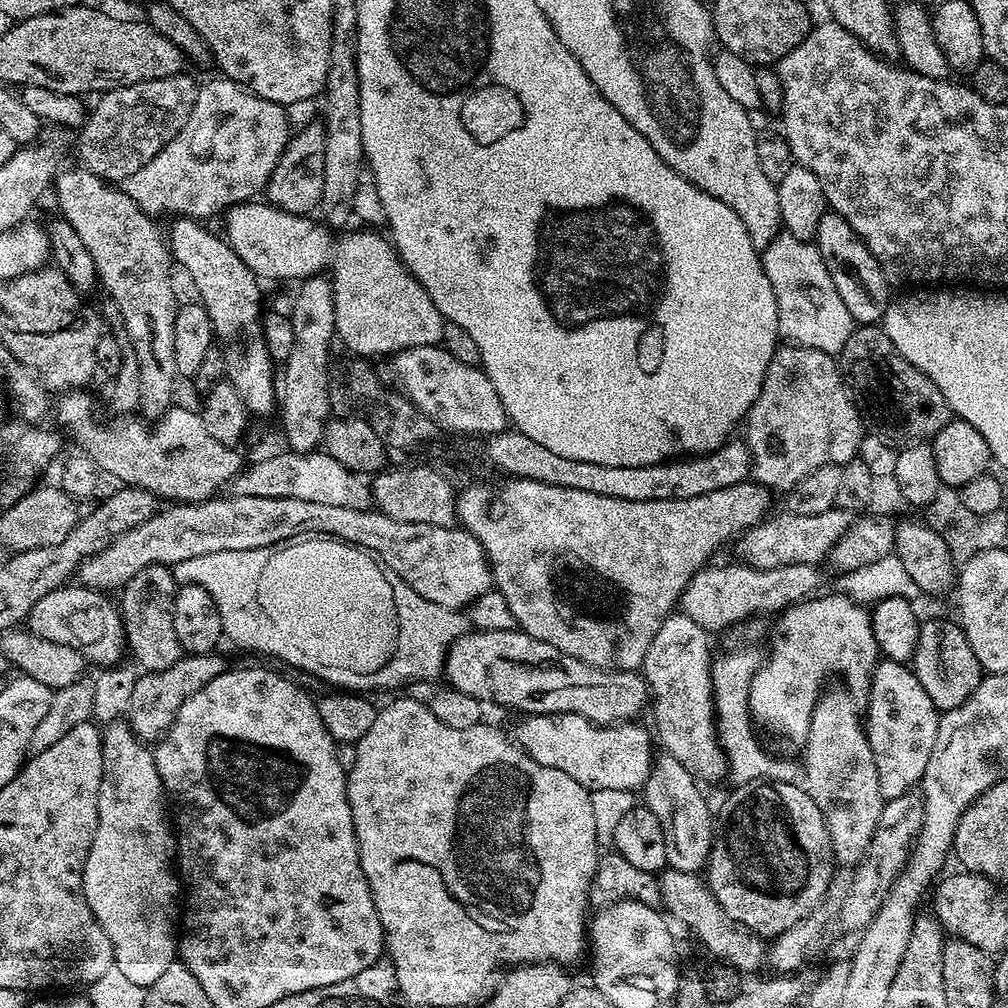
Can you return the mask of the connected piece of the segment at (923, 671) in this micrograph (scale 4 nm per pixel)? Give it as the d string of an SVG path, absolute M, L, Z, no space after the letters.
M925 619L921 623L918 646L912 655L910 667L916 673L918 682L922 682L922 690L930 694L930 702L934 702L941 713L962 706L986 675L970 647L970 642L966 642L966 634L955 619Z

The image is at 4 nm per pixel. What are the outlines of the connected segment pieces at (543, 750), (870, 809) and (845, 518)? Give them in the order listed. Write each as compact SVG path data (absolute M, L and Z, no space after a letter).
M554 712L551 714L528 714L525 715L521 720L524 721L522 721L521 724L517 726L516 732L514 731L514 739L516 743L519 744L521 748L523 748L524 752L526 754L530 754L530 758L534 758L534 762L542 762L542 766L554 766L554 770L562 770L562 774L570 774L570 778L574 778L574 782L578 782L579 784L581 784L582 787L586 789L595 790L597 788L609 788L610 790L624 790L630 793L635 793L637 790L643 789L644 784L647 782L648 776L651 774L651 768L654 759L654 751L652 752L652 744L654 746L654 740L653 737L650 735L650 732L650 737L648 737L647 730L644 729L642 725L640 725L640 722L625 722L622 724L609 724L607 726L601 726L599 724L591 724L591 722L589 722L589 720L587 720L586 717L584 717L582 714L574 714L573 712Z
M837 686L836 689L823 691L816 701L811 714L810 731L802 746L804 762L802 768L805 774L805 792L814 799L818 810L822 811L826 822L827 833L830 834L832 855L837 865L844 868L853 868L868 855L868 848L872 844L874 830L877 829L878 818L886 803L878 783L878 770L874 763L874 754L870 750L870 744L865 732L862 718L858 716L858 708L855 700L847 692L847 689Z
M831 508L826 514L794 514L787 510L769 515L748 529L735 541L736 552L741 561L750 568L774 570L778 566L799 564L819 565L829 555L835 543L842 538L850 525L849 513L843 508Z

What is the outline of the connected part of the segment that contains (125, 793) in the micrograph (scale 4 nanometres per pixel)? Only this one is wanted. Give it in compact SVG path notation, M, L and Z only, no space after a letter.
M124 722L109 723L103 729L100 742L102 744L104 773L98 790L98 822L94 830L92 844L88 848L88 857L84 863L84 897L98 922L98 926L102 926L102 930L106 930L106 938L110 938L113 965L127 978L130 978L131 982L137 983L138 986L146 990L151 984L158 982L158 977L165 972L166 966L173 964L178 956L178 936L175 931L172 933L172 927L175 924L177 927L178 924L178 897L182 892L182 884L178 879L177 869L174 867L174 832L169 825L168 828L164 825L164 804L166 805L166 800L162 795L162 785L153 749L147 743L138 739L127 723Z

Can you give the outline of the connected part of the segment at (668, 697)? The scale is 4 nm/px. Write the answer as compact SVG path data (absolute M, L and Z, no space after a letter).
M683 612L669 613L659 627L642 665L642 675L648 684L652 700L652 711L656 722L656 738L663 745L665 753L676 758L691 775L699 781L712 782L727 775L726 755L717 735L715 717L714 689L712 687L712 657L710 658L709 633L698 626L693 619Z

